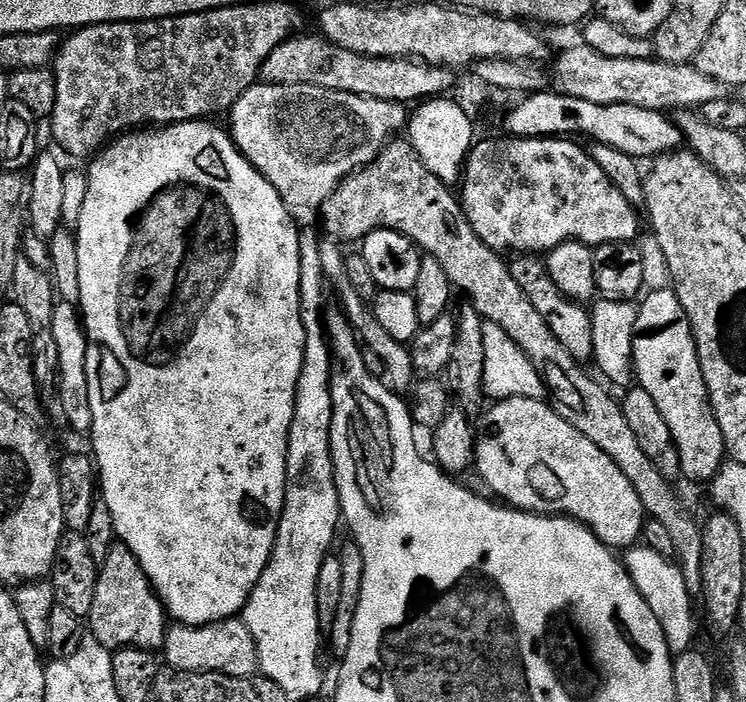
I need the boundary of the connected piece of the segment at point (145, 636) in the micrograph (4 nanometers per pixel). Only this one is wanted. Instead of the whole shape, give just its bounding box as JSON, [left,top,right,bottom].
[90,542,170,652]

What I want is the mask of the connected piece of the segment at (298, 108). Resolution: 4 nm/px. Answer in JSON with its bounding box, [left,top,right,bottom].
[230,82,410,210]

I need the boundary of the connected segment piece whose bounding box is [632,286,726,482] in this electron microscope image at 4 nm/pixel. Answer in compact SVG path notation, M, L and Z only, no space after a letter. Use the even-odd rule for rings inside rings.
M671 287L650 292L639 301L636 314L636 336L632 339L634 376L639 387L654 398L658 410L662 410L662 418L666 418L666 426L670 426L670 434L674 434L683 479L708 482L725 463L726 453L722 430L718 430L718 418L714 418L702 378L692 327Z

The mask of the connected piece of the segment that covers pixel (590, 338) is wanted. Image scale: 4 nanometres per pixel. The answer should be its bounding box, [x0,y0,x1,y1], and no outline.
[510,254,594,361]

